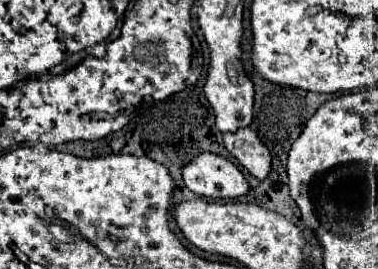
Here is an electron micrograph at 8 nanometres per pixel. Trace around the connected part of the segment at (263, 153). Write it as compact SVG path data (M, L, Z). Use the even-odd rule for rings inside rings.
M238 128L234 134L224 134L224 146L226 150L258 180L264 180L270 172L270 152L260 142L254 130L250 128Z

